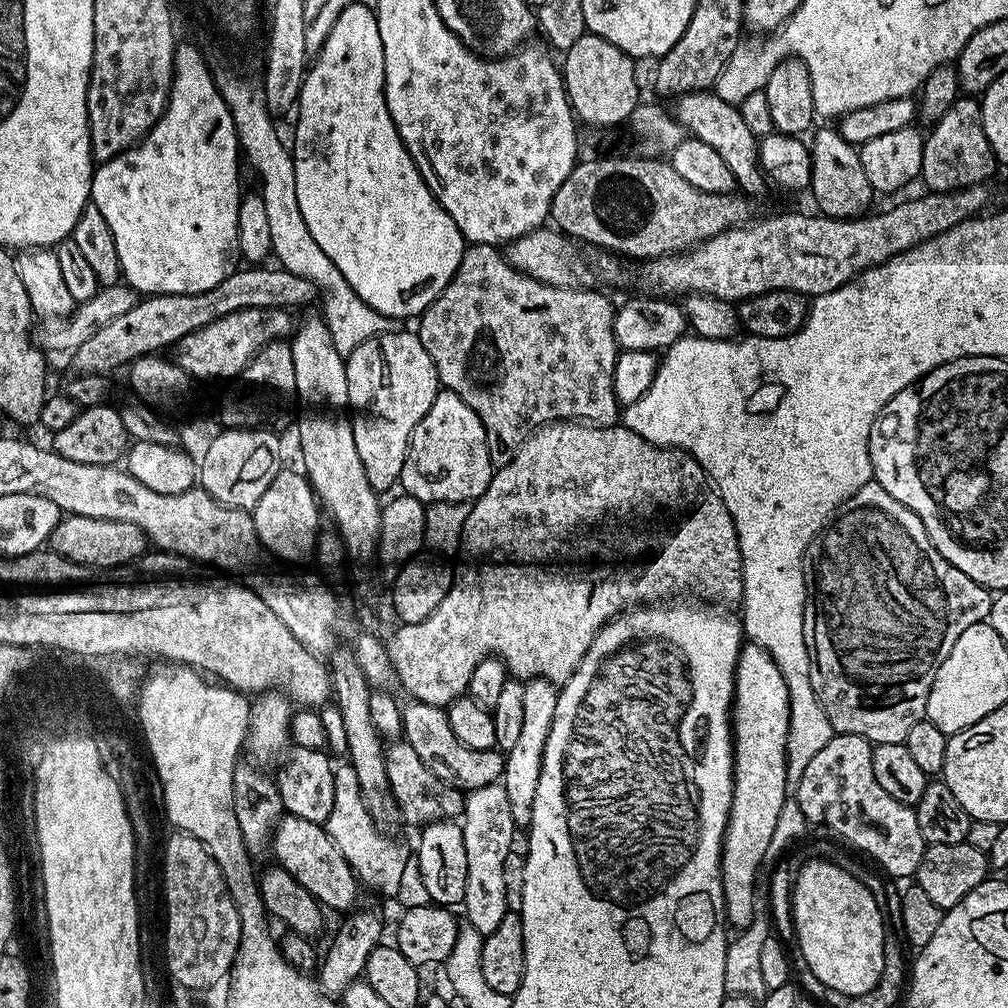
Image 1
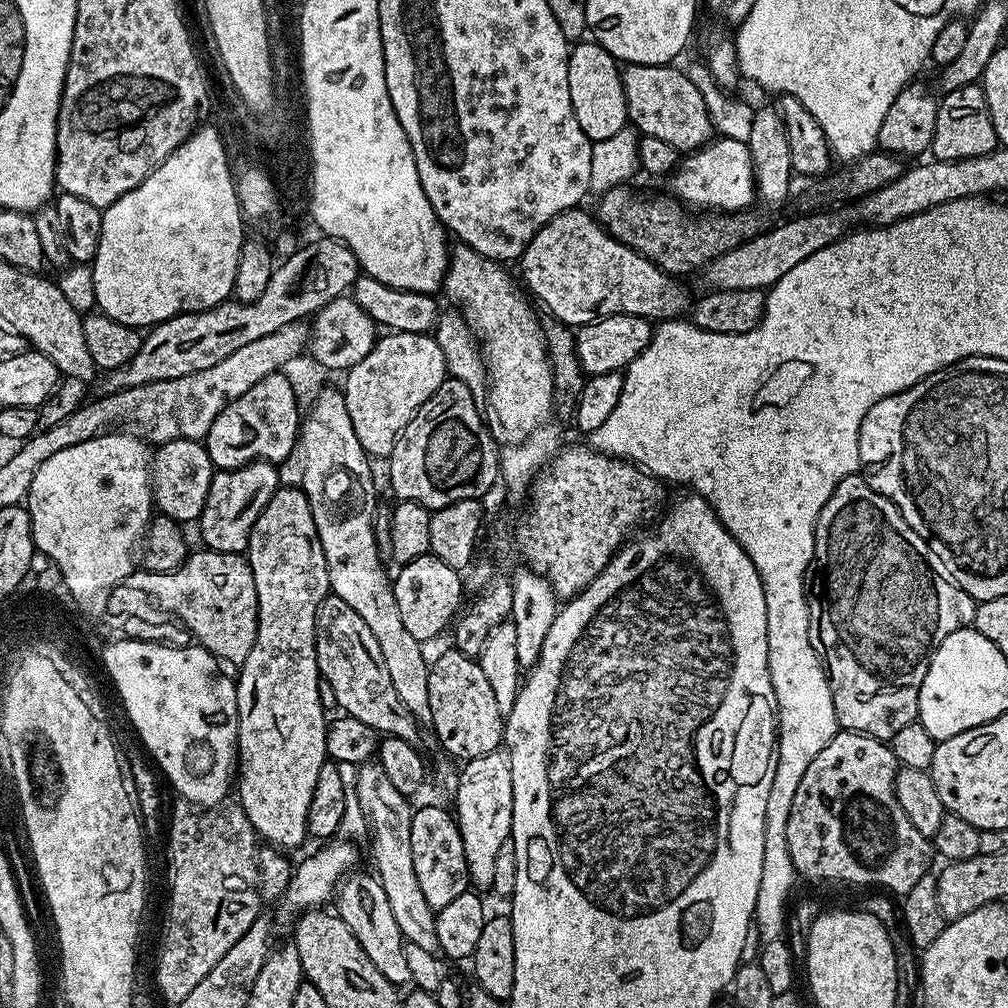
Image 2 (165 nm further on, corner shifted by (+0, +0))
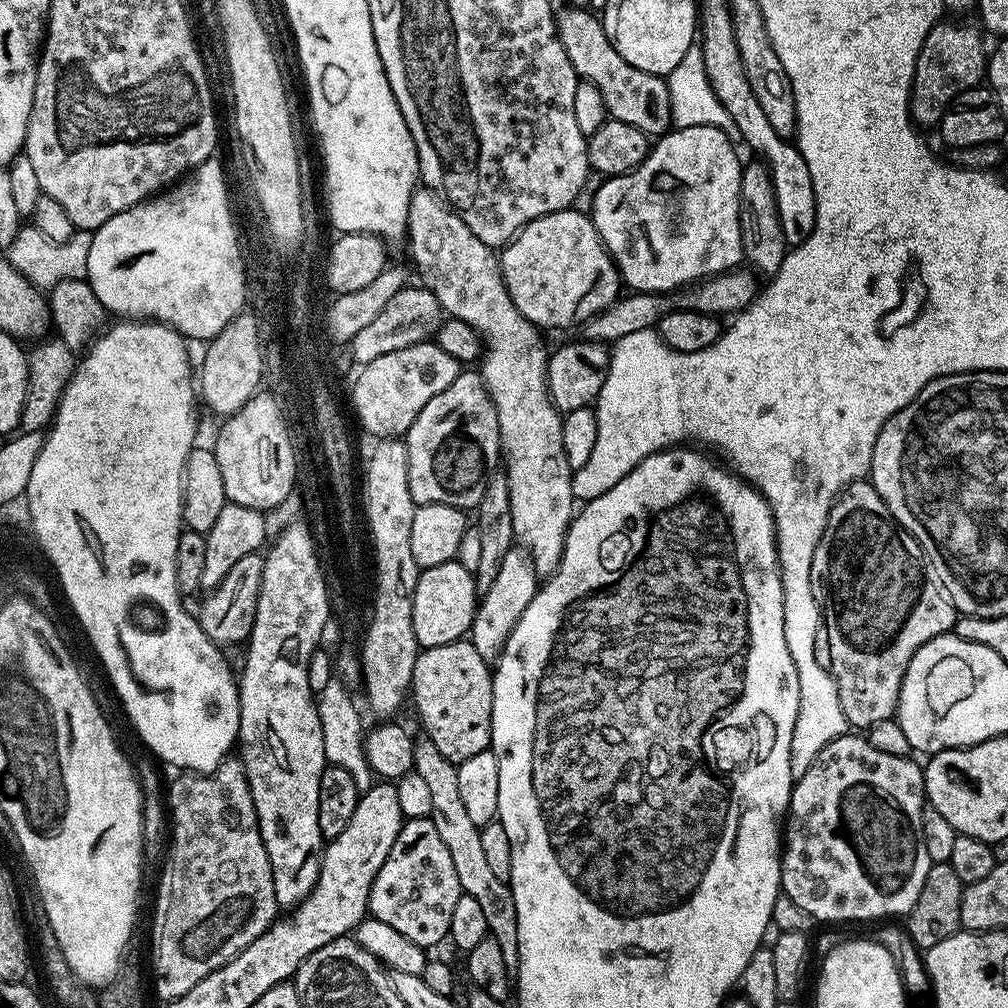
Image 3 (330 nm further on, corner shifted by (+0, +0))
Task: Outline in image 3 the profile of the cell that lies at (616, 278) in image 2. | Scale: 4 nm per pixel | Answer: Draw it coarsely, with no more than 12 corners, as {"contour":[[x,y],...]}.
{"contour":[[591,215],[530,222],[499,249],[541,330],[613,304],[620,272]]}

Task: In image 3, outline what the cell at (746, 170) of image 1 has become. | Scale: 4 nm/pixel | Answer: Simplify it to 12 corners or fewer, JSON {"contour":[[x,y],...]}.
{"contour":[[561,8],[556,29],[609,117],[669,131],[667,79],[630,66],[595,11]]}

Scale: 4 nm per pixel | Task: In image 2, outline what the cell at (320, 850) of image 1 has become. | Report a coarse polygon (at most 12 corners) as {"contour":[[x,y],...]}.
{"contour":[[375,875],[340,881],[335,911],[391,984],[412,984],[404,935]]}

